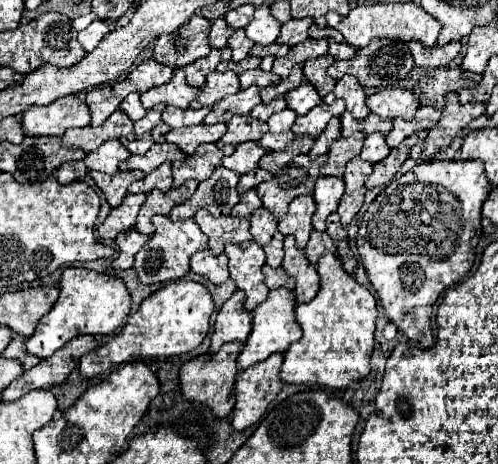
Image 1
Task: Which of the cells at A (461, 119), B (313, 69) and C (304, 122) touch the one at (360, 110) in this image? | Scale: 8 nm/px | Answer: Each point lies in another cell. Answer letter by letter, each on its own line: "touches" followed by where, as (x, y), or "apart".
A: apart
B: touches (331, 90)
C: touches (335, 100)

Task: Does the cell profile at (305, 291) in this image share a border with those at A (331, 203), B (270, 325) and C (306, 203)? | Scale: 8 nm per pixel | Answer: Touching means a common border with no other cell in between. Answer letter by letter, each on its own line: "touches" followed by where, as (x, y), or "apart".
A: apart
B: touches (295, 296)
C: touches (294, 242)

